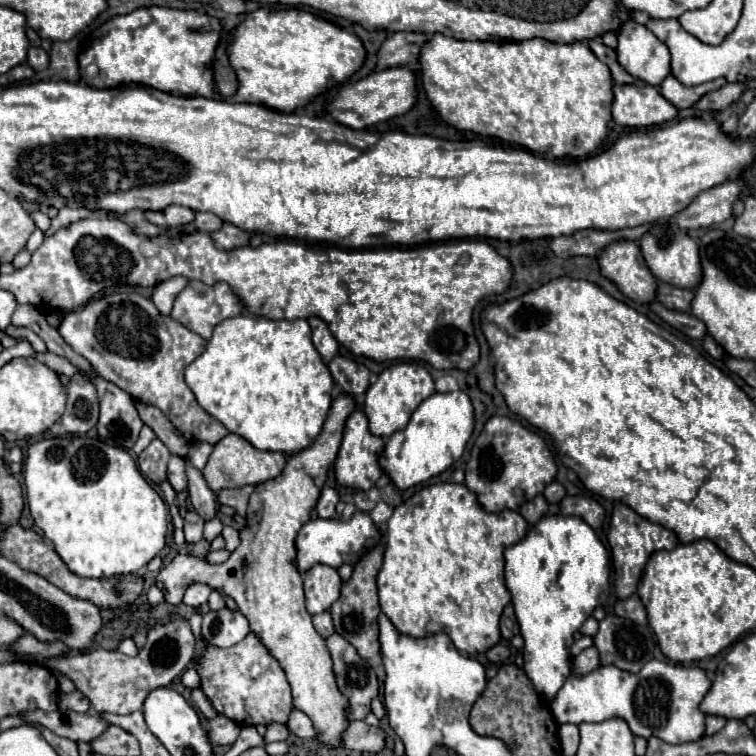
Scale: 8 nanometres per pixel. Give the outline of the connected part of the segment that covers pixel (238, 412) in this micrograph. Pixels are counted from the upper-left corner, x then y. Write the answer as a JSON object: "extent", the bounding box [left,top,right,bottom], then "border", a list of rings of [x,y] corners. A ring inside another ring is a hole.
{"extent":[184,314,332,454],"border":[[[248,314],[228,318],[214,328],[206,350],[186,366],[184,376],[210,416],[268,452],[294,454],[308,448],[332,404],[332,376],[312,346],[306,320],[268,320]]]}

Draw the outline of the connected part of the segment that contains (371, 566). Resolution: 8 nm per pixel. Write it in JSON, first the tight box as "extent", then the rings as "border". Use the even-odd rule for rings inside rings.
{"extent":[330,544,384,682],"border":[[[376,544],[374,548],[370,548],[368,552],[364,552],[364,556],[354,566],[354,572],[352,572],[350,580],[342,582],[340,598],[330,608],[336,632],[342,638],[346,638],[358,650],[358,654],[372,666],[372,670],[376,672],[376,676],[378,676],[380,682],[384,680],[384,666],[382,666],[382,658],[380,658],[378,622],[376,622],[376,618],[380,614],[378,590],[376,590],[376,574],[378,574],[378,570],[382,566],[382,554],[384,554],[384,544]]]}

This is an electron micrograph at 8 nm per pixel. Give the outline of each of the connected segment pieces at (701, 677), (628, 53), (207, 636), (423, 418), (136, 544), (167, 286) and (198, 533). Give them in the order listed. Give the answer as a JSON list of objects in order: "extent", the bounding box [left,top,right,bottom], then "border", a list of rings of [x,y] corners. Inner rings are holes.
[{"extent":[550,660,710,744],"border":[[[650,660],[638,674],[622,672],[614,666],[600,666],[586,676],[570,676],[550,702],[550,710],[560,724],[604,722],[608,718],[622,718],[628,722],[632,734],[650,740],[652,736],[668,744],[684,744],[702,738],[706,716],[698,710],[700,700],[710,690],[710,680],[704,670],[680,666],[660,660]]]},{"extent":[618,20,670,86],"border":[[[632,20],[618,30],[618,62],[646,84],[658,86],[670,74],[670,52],[646,26]]]},{"extent":[202,608,250,648],"border":[[[228,608],[220,610],[220,612],[208,612],[202,620],[202,636],[206,640],[206,644],[216,646],[216,648],[230,648],[234,644],[238,644],[240,640],[244,640],[248,636],[250,628],[248,628],[248,620],[240,614],[240,612],[230,612]]]},{"extent":[380,390,474,490],"border":[[[462,390],[448,394],[436,392],[414,410],[404,430],[394,432],[390,436],[390,440],[382,450],[380,466],[398,490],[408,490],[412,486],[428,482],[430,478],[450,468],[462,456],[466,442],[472,436],[472,430],[474,430],[474,408],[470,398]]]},{"extent":[24,438,168,578],"border":[[[44,438],[32,442],[24,460],[26,500],[34,524],[54,544],[64,564],[82,578],[136,574],[166,544],[168,512],[162,496],[138,472],[132,456],[96,438]]]},{"extent":[152,276,188,314],"border":[[[178,276],[178,278],[170,278],[170,280],[164,280],[162,284],[158,284],[154,288],[154,294],[152,294],[152,302],[156,304],[156,308],[160,310],[160,314],[170,314],[172,312],[172,304],[176,300],[176,296],[182,292],[182,288],[188,284],[186,278]]]},{"extent":[184,512,204,544],"border":[[[188,512],[184,518],[184,536],[188,544],[200,542],[202,540],[202,530],[204,530],[204,520],[196,512]]]}]

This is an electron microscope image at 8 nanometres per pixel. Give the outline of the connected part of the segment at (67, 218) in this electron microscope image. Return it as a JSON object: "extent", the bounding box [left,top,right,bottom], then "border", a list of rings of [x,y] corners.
{"extent":[44,208,92,236],"border":[[[60,208],[58,216],[52,218],[52,224],[50,224],[50,228],[44,232],[44,236],[50,236],[50,234],[54,234],[60,226],[66,226],[66,224],[70,224],[70,222],[74,222],[74,220],[78,220],[78,218],[82,218],[82,216],[90,216],[90,214],[92,214],[92,212],[90,212],[88,208]]]}

